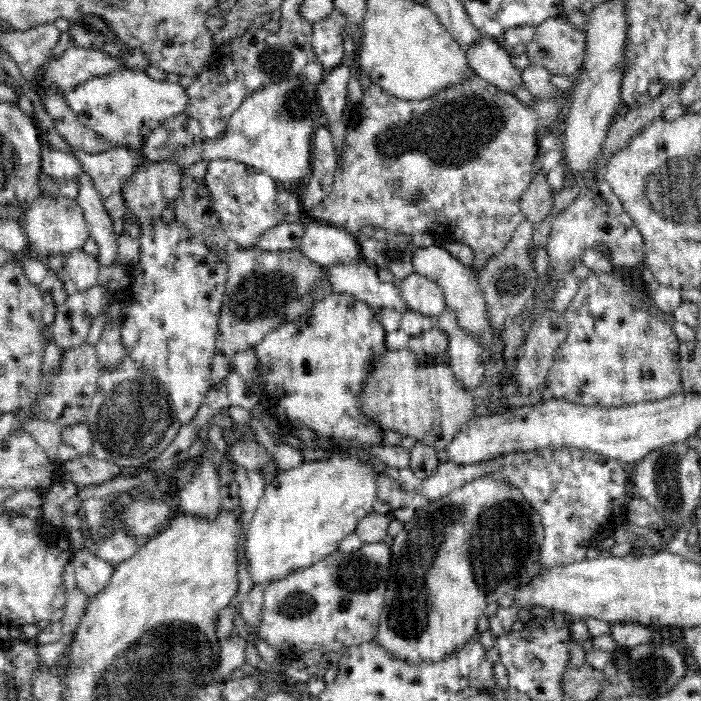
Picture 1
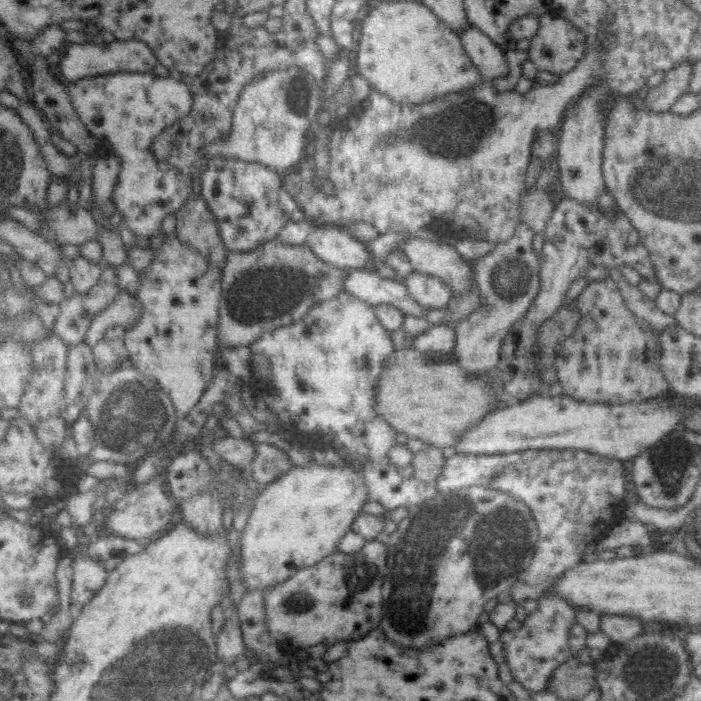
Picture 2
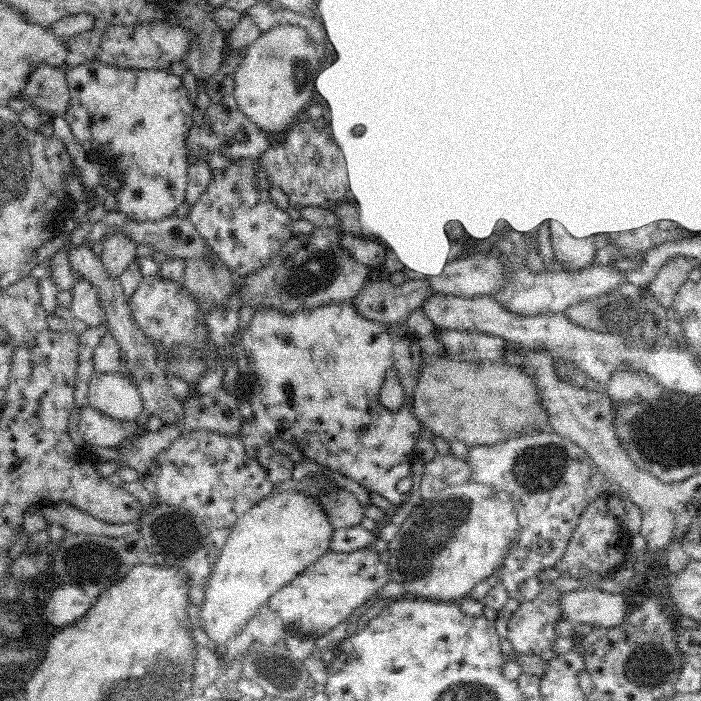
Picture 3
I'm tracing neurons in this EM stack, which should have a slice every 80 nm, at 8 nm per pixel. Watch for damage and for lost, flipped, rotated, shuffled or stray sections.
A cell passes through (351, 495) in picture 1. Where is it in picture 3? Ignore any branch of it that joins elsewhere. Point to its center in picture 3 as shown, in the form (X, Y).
(285, 534)

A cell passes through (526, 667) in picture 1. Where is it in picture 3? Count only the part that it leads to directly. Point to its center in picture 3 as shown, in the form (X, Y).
(531, 629)

